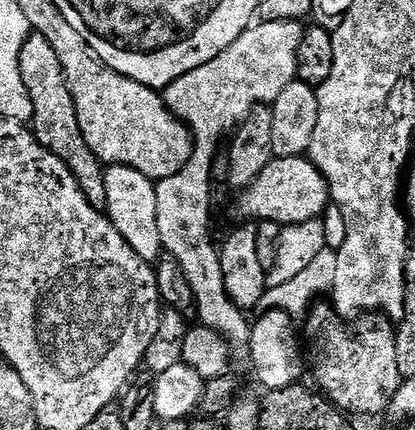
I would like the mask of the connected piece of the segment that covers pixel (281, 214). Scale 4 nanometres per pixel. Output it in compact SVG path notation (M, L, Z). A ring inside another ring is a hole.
M298 155L285 159L272 158L270 165L266 165L266 169L262 169L262 173L258 173L255 181L243 188L239 195L240 215L244 218L241 220L244 221L274 221L281 225L305 223L311 219L320 219L330 206L328 182L322 177L319 169L312 164L311 159Z

